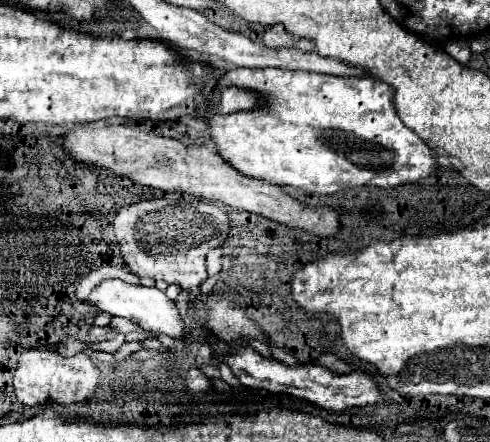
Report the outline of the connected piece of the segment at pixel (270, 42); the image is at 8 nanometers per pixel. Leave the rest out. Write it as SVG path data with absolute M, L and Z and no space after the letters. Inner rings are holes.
M274 24L264 32L264 44L268 48L292 48L292 46L302 46L302 42L296 36L290 36L290 32L286 32L286 28L282 28L282 24Z

